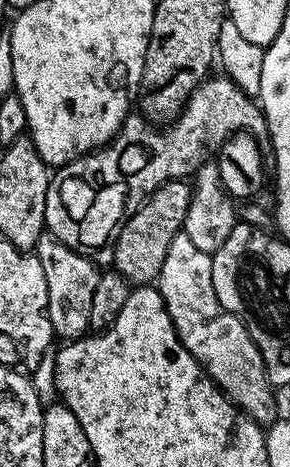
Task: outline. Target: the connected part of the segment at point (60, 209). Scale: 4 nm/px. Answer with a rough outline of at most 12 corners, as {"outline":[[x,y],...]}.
{"outline":[[229,76],[201,82],[158,128],[126,117],[60,166],[45,228],[108,246],[127,214],[189,179],[235,133],[261,139],[260,104]]}

